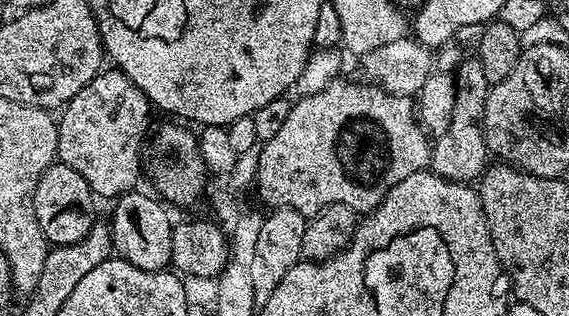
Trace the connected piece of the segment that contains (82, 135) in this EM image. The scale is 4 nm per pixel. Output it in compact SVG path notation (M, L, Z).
M101 70L58 116L59 163L78 170L100 198L119 198L137 187L136 179L142 176L142 149L150 132L148 119L154 113L148 95L125 72L111 71Z

